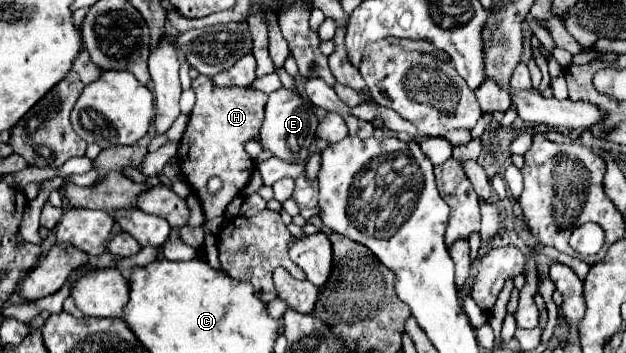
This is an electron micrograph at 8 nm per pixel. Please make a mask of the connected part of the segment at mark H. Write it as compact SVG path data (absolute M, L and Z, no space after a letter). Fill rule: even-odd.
M207 75L193 79L193 91L197 95L197 103L179 145L179 167L183 167L187 183L199 197L205 217L213 219L225 215L225 207L247 187L251 173L255 171L253 159L245 153L243 145L259 135L261 109L267 103L267 95L263 91L249 91L249 87L215 87ZM211 177L219 177L223 181L223 187L217 193L207 191L207 181Z

